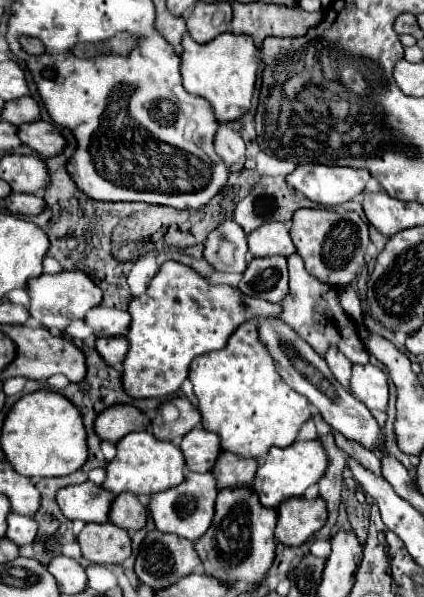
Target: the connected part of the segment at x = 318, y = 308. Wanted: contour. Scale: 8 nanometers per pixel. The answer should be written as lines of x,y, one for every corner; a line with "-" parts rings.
297,253
289,255
287,263
289,263
291,293
283,299
283,313
279,315
279,319
291,325
299,333
299,337
305,339
319,355
325,355
327,347
335,345
351,363
359,363
359,365
369,363
369,353
357,335
355,323
347,317
347,313
339,305
339,289
325,285
319,279
315,279
311,273
307,273
303,259

